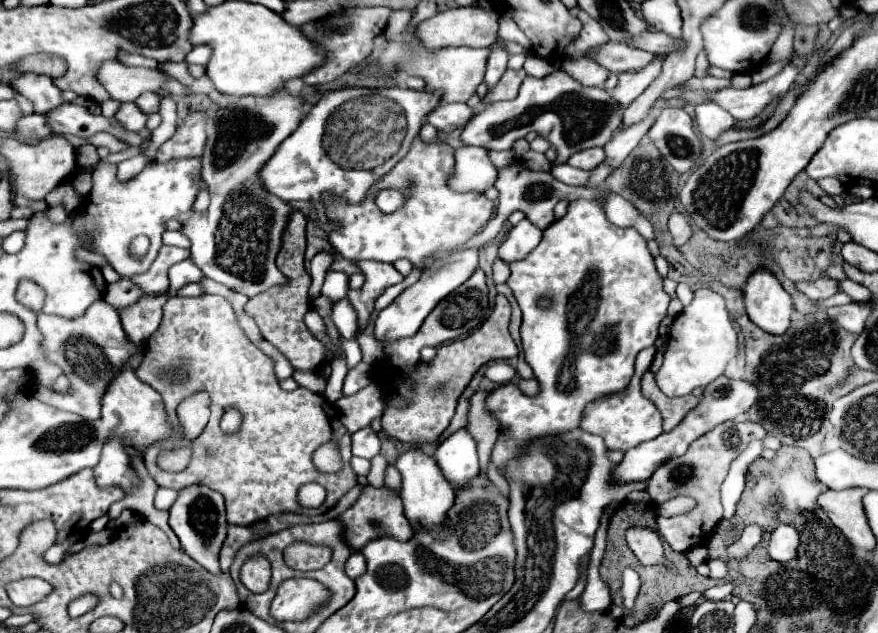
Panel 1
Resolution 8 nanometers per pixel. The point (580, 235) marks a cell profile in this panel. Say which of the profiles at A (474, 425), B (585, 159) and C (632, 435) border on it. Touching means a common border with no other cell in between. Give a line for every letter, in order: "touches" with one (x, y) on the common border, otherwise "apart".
A: touches (496, 422)
B: apart
C: touches (616, 391)

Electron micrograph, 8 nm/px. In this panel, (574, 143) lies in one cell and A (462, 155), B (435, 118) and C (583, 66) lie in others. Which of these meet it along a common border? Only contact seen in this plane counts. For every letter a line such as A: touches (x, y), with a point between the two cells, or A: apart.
A: touches (477, 146)
B: touches (470, 119)
C: touches (580, 81)

